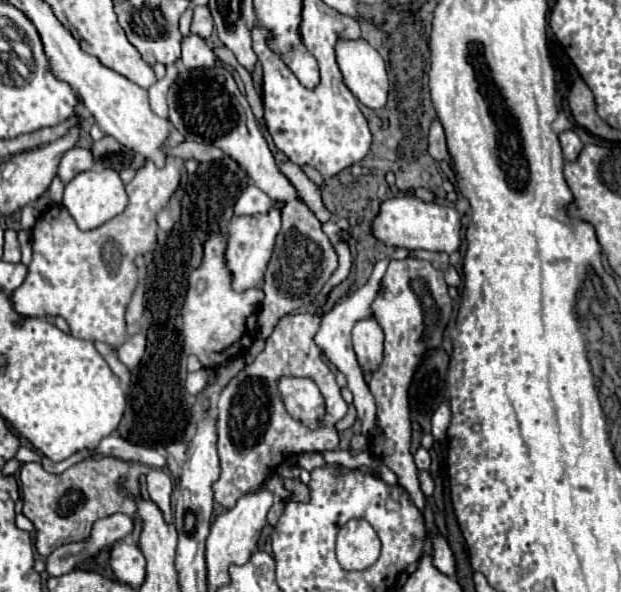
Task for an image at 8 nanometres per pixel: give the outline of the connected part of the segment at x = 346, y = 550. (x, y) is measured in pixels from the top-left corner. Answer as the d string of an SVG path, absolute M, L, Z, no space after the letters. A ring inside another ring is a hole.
M353 519L337 535L337 561L347 571L363 571L379 557L381 543L365 519Z

